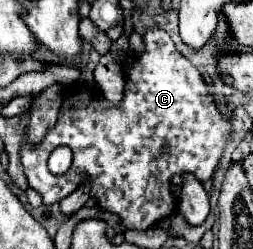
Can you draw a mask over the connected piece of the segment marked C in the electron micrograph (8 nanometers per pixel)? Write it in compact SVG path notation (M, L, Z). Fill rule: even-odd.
M153 25L143 35L143 53L125 67L123 101L119 105L109 103L101 93L89 85L73 83L63 89L63 103L57 123L45 133L43 141L31 143L27 137L21 143L21 163L29 187L35 189L45 205L57 203L73 193L85 181L91 183L91 197L103 211L111 211L119 217L119 229L147 231L165 217L169 219L177 211L177 197L171 191L171 177L177 173L193 173L197 179L211 179L219 159L223 157L227 139L231 137L231 121L217 109L213 97L207 91L203 75L187 61L173 45L167 31ZM55 147L69 147L73 151L73 163L65 175L53 175L47 167L47 159Z

